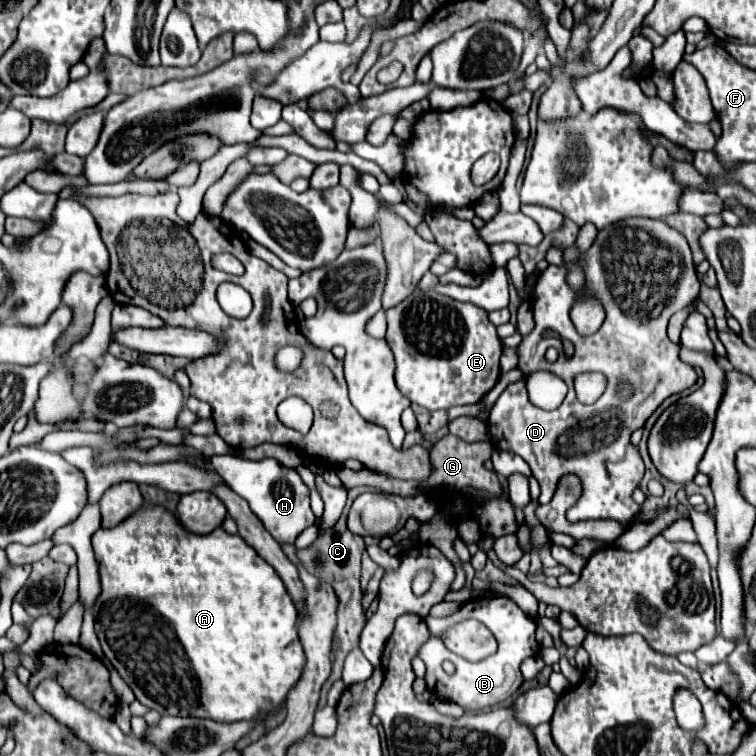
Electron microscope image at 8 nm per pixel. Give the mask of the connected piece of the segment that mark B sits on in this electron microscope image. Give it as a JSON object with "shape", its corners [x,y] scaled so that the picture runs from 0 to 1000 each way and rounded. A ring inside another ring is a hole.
{"shape":[[[627,790],[593,816],[582,816],[582,819],[563,816],[563,827],[571,835],[571,843],[553,861],[553,869],[563,877],[563,896],[561,896],[563,911],[571,914],[579,925],[590,925],[590,927],[608,933],[614,940],[635,940],[640,935],[659,933],[659,930],[669,927],[672,922],[677,922],[688,911],[688,906],[693,903],[690,890],[688,890],[690,874],[696,869],[709,866],[709,861],[712,861],[712,851],[706,843],[709,840],[709,821],[701,819],[672,790]],[[614,819],[632,819],[653,837],[653,843],[659,845],[656,866],[624,877],[624,874],[616,874],[606,866],[601,866],[598,861],[593,861],[587,856],[587,851],[582,848],[582,837],[587,832],[593,832],[595,827],[614,821]],[[585,874],[598,874],[603,880],[603,890],[590,893],[585,888]]]}

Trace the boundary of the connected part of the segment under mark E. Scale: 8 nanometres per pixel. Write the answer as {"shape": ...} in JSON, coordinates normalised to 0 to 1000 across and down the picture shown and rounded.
{"shape":[[[550,382],[540,390],[532,401],[519,409],[511,409],[513,422],[513,440],[511,454],[516,456],[524,478],[524,509],[534,525],[556,538],[569,544],[577,541],[595,541],[601,536],[627,536],[632,533],[659,504],[661,499],[661,467],[664,451],[656,443],[656,433],[646,425],[646,414],[627,403],[601,398],[574,382],[558,385]]]}

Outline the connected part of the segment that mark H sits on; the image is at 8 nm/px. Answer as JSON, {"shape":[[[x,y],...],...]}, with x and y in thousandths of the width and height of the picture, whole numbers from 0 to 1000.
{"shape":[[[283,602],[278,604],[278,612],[283,612],[283,620],[294,634],[299,634],[307,649],[328,663],[333,679],[349,692],[349,697],[357,702],[357,708],[362,708],[365,716],[389,718],[392,710],[418,689],[410,673],[407,644],[399,639],[392,620],[373,618],[365,607],[331,610],[312,607],[312,602]]]}

